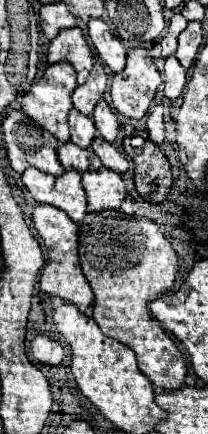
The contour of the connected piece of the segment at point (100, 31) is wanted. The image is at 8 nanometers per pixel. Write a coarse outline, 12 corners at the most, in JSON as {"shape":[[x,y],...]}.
{"shape":[[100,18],[88,22],[98,56],[112,72],[126,64],[126,48]]}

